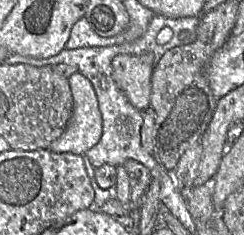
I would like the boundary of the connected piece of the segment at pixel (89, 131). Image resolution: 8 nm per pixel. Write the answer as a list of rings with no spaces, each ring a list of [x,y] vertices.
[[[77,72],[68,80],[74,102],[73,113],[64,133],[48,149],[55,153],[83,155],[100,141],[103,120],[96,92],[89,79]]]

